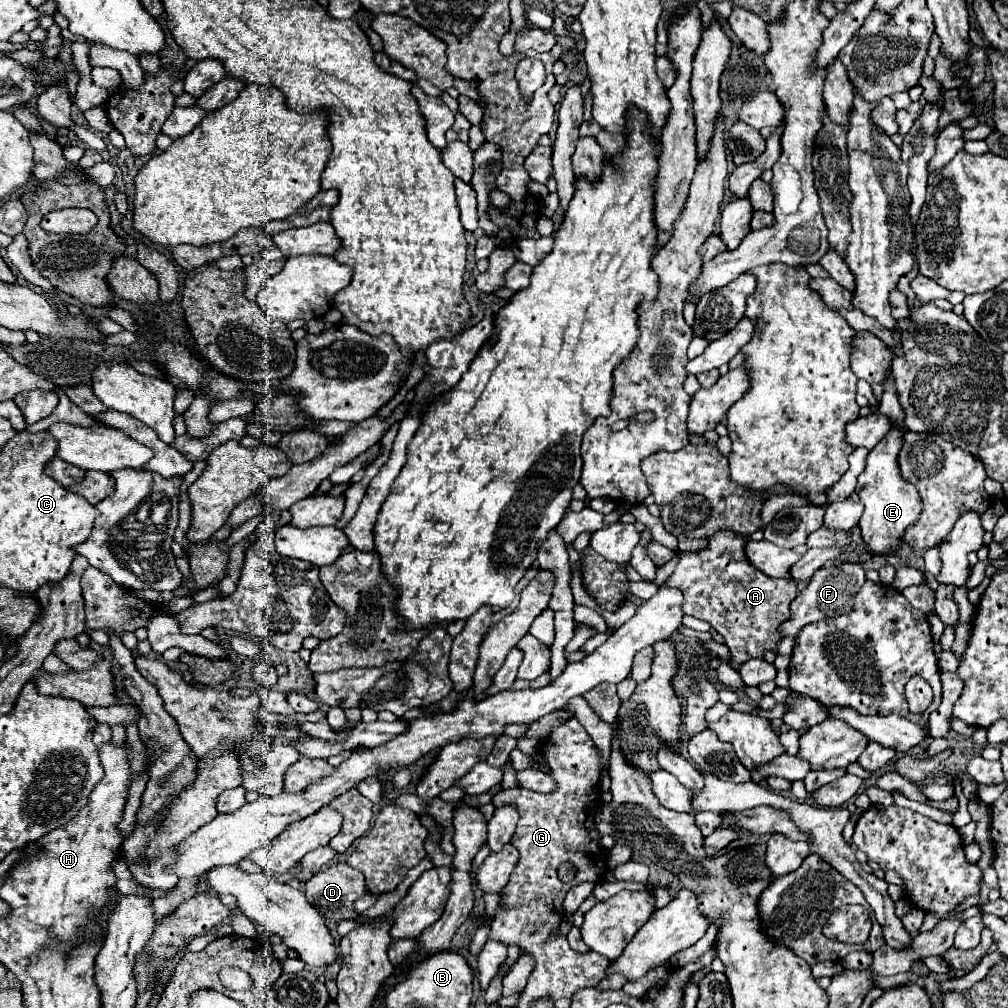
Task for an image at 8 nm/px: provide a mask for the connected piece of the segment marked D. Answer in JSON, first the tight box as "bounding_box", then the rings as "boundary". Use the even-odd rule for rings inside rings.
{"bounding_box":[304,863,366,923],"boundary":[[[338,863],[318,871],[306,883],[304,893],[308,903],[316,907],[326,921],[340,923],[356,915],[352,903],[366,893],[364,875],[348,863]]]}

